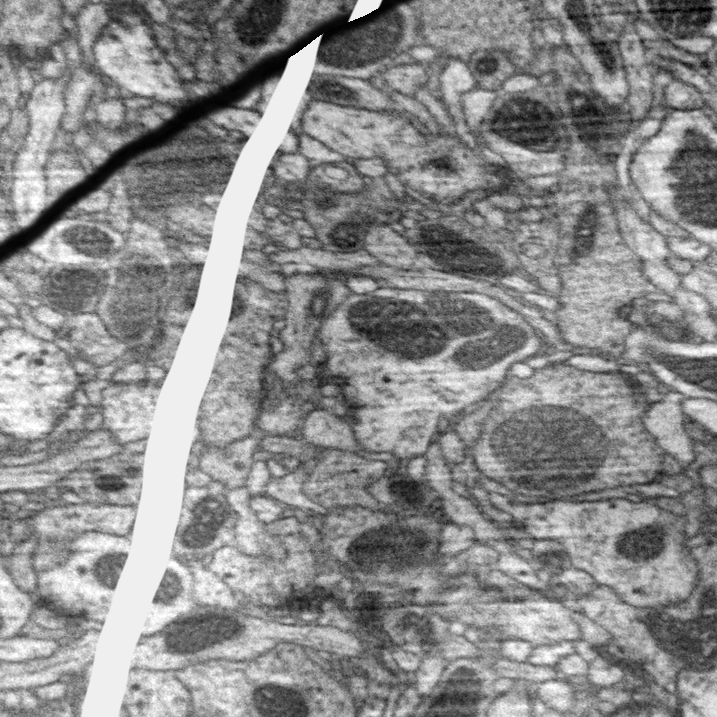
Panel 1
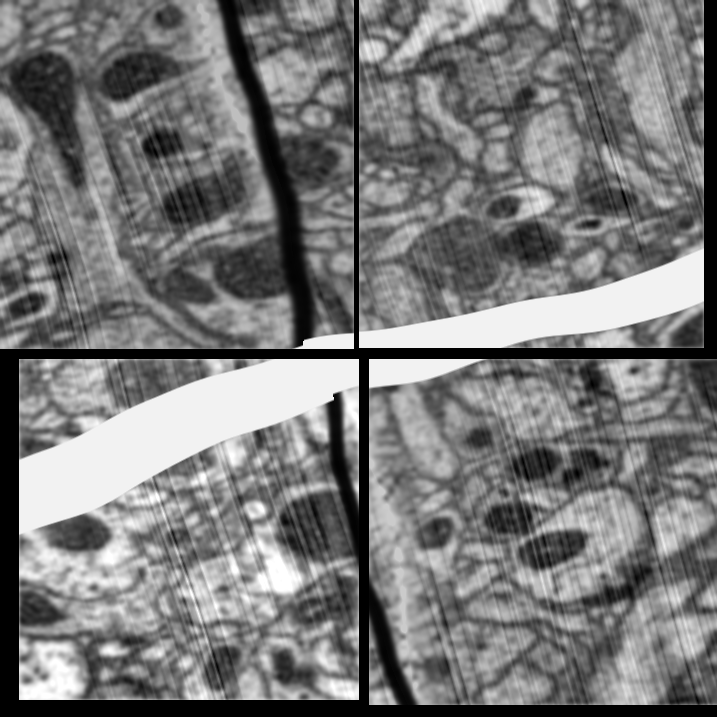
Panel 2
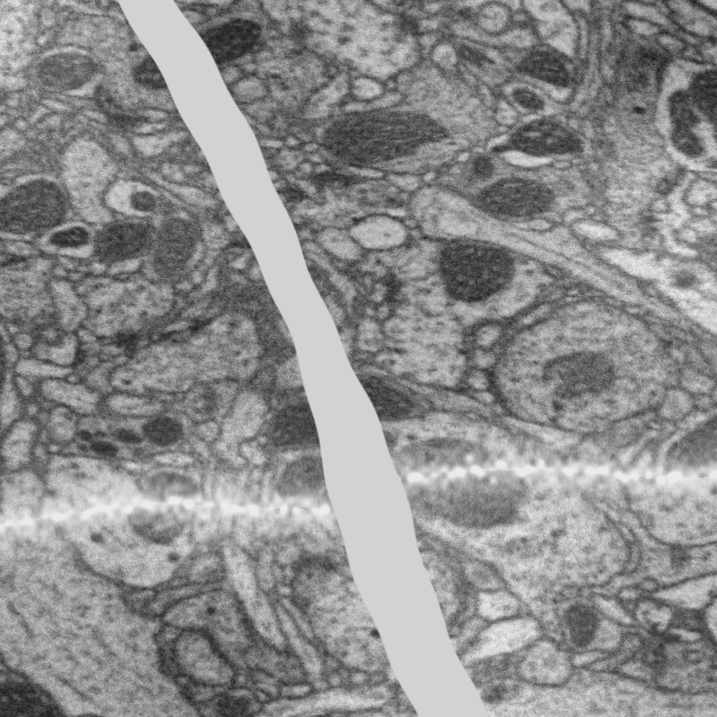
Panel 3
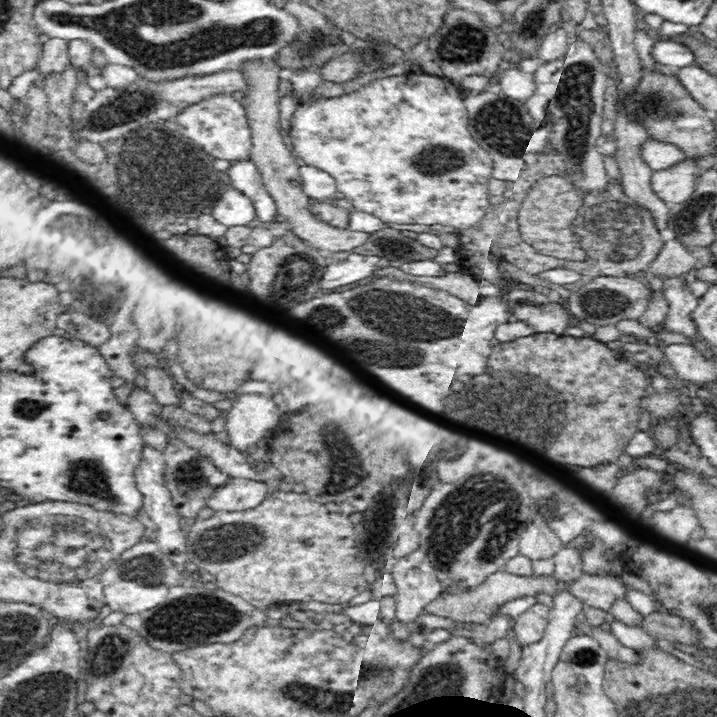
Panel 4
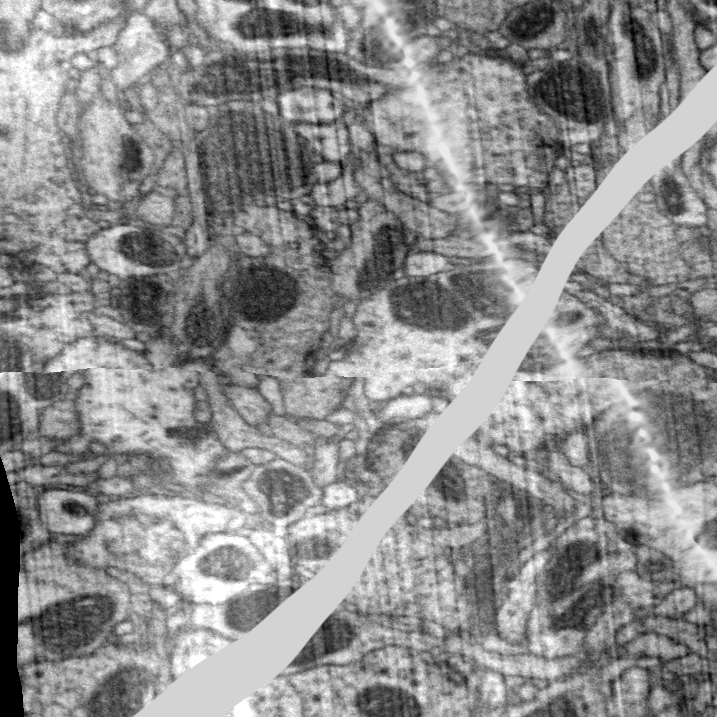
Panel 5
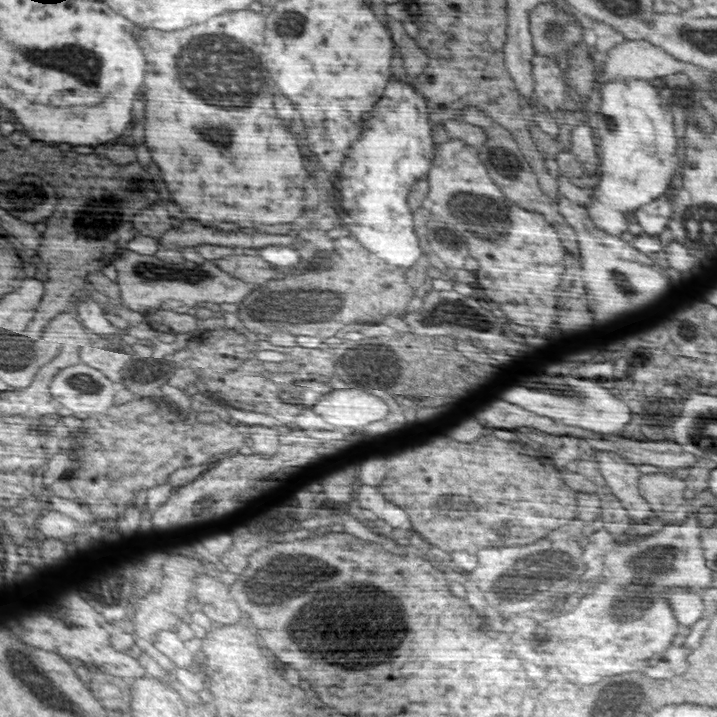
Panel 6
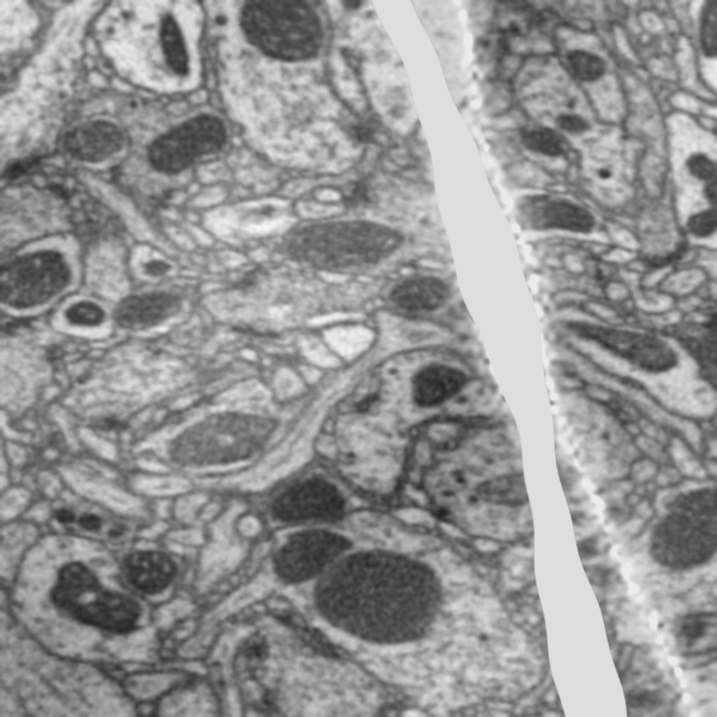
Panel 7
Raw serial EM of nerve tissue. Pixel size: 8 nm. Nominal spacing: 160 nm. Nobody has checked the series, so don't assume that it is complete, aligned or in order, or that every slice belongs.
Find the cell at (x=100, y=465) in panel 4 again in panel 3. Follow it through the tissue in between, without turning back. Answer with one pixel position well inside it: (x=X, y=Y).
(x=67, y=352)

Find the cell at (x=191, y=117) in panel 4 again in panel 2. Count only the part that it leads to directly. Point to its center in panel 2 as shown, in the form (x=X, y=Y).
(x=308, y=1)

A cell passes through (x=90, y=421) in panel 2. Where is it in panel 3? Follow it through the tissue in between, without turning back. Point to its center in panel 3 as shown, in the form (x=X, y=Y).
(x=554, y=440)

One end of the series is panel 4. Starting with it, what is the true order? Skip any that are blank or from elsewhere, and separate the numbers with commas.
4, 5, 1, 2, 3, 7, 6

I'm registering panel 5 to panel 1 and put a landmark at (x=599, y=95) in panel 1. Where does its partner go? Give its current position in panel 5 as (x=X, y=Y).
(x=628, y=66)

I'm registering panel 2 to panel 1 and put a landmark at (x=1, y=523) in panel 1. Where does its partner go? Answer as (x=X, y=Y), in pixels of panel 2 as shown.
(x=661, y=486)

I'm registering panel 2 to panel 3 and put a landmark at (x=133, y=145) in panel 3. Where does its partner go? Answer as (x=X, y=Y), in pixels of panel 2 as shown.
(x=504, y=149)

